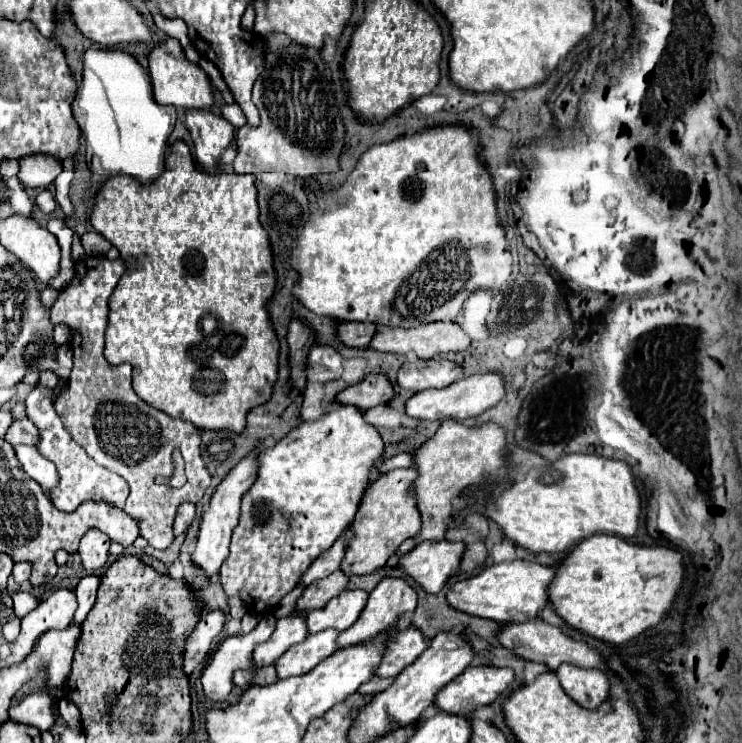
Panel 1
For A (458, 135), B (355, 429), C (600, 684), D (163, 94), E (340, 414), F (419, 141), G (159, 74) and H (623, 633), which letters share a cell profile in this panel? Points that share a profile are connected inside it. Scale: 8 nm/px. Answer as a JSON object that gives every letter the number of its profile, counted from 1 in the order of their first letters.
{"A":1,"B":2,"C":3,"D":4,"E":2,"F":1,"G":4,"H":5}

